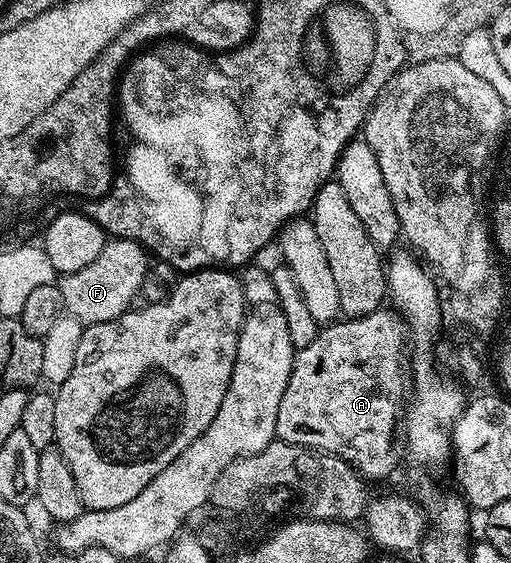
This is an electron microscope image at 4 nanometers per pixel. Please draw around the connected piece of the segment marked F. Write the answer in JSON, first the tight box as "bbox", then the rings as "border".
{"bbox":[56,239,146,325],"border":[[[110,239],[99,250],[99,254],[90,264],[83,266],[83,270],[70,272],[69,280],[62,275],[60,278],[65,282],[63,284],[59,279],[56,281],[57,288],[61,291],[61,303],[66,313],[70,312],[77,320],[82,320],[82,325],[98,324],[113,320],[117,316],[122,316],[124,312],[134,307],[137,291],[141,288],[141,283],[145,280],[145,255],[146,249],[133,240]]]}

